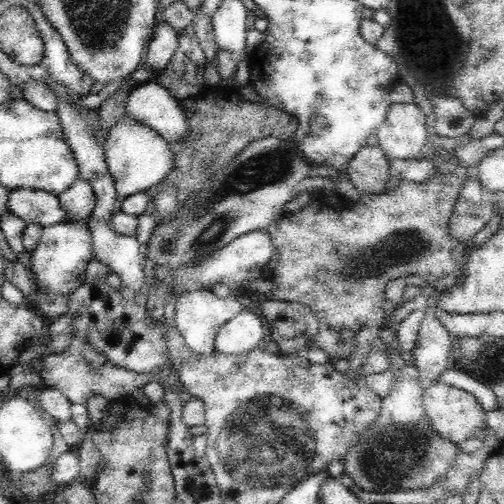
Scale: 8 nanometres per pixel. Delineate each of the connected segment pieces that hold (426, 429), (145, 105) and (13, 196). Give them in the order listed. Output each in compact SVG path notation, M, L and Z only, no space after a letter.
M405 365L392 369L395 383L390 394L382 398L378 418L348 449L343 463L345 474L351 476L356 487L368 492L394 492L428 488L448 470L461 451L434 431L422 405L425 390L418 381L418 369Z
M148 82L129 92L126 112L140 124L153 128L169 143L183 139L189 131L180 99L160 82Z
M14 188L9 195L8 207L9 212L20 217L26 225L40 224L46 228L67 220L59 196L42 190Z

